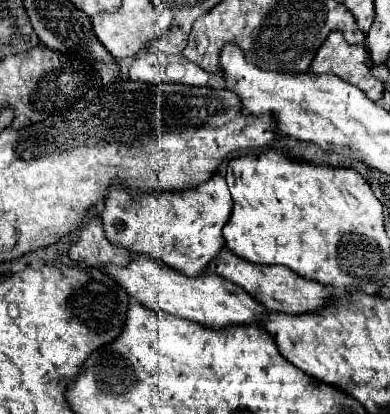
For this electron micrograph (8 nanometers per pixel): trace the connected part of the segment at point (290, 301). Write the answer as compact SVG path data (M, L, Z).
M224 248L208 264L206 270L214 272L222 278L230 278L230 282L236 282L238 286L248 290L248 294L252 294L252 298L256 298L256 302L262 302L262 306L266 306L268 310L274 310L274 312L300 314L300 312L316 310L320 306L324 306L326 302L330 302L330 294L328 294L326 286L312 282L308 278L300 278L300 274L294 274L286 266L256 266L256 264L246 262L244 258L232 254L228 248Z

